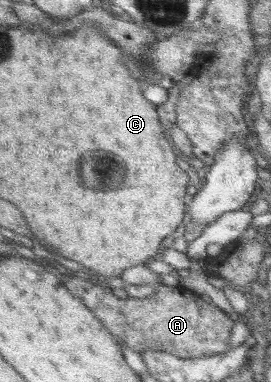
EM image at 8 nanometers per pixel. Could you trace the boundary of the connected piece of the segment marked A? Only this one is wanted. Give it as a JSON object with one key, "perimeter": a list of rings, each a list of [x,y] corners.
{"perimeter":[[[67,273],[63,281],[69,293],[104,323],[118,343],[136,352],[161,350],[180,358],[200,358],[225,353],[232,348],[229,337],[235,321],[215,304],[203,301],[200,295],[186,288],[176,288],[169,296],[163,289],[145,299],[119,299],[109,288],[88,282],[80,274]]]}

